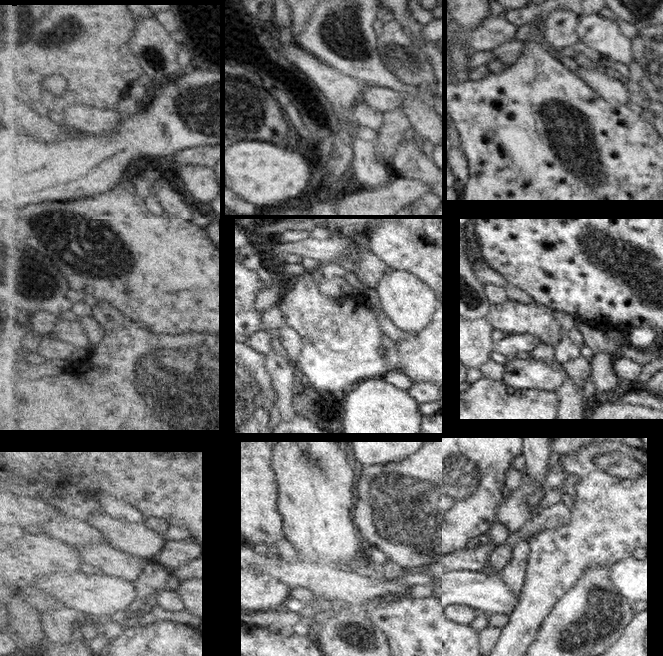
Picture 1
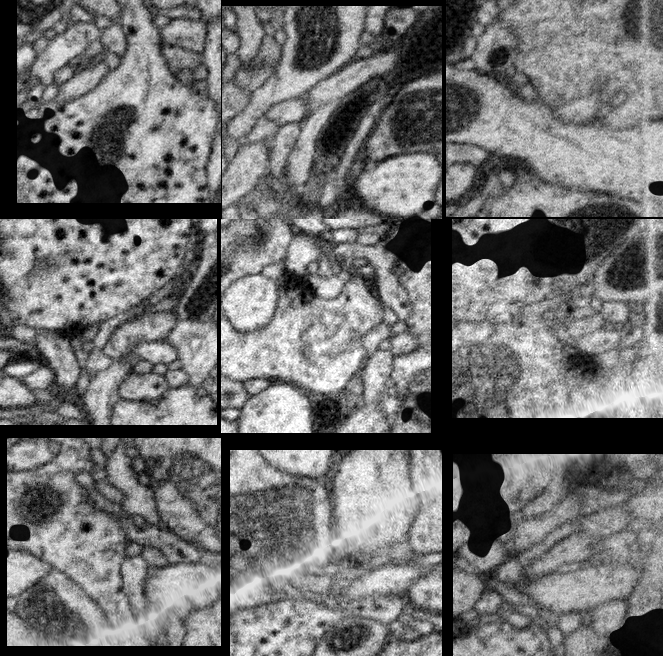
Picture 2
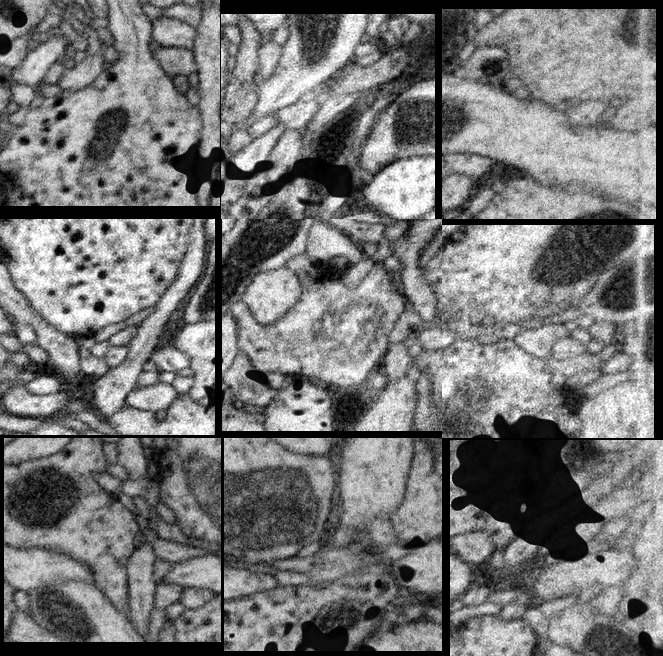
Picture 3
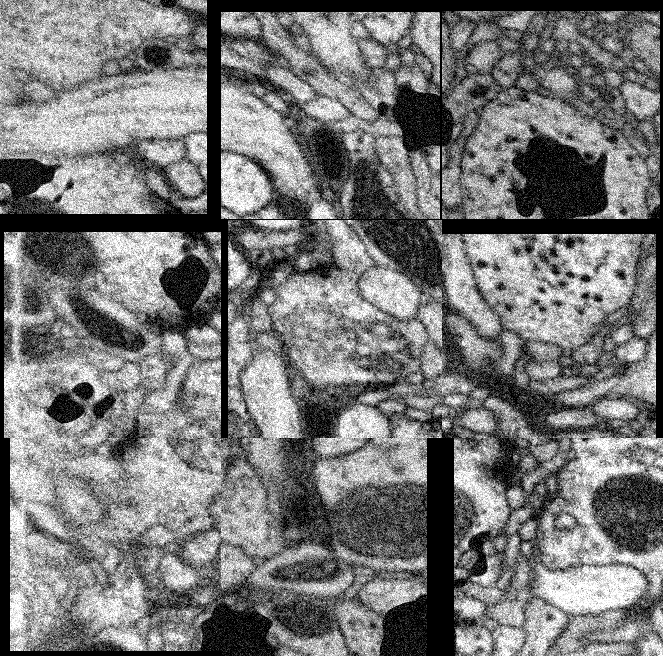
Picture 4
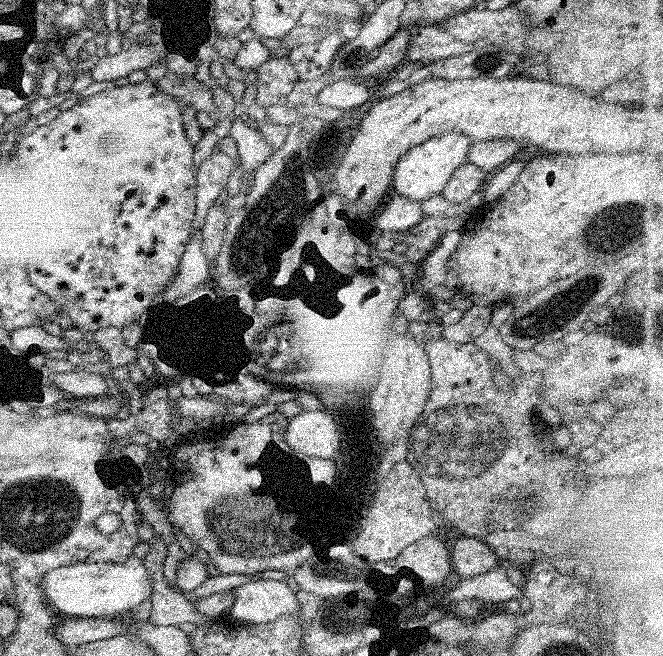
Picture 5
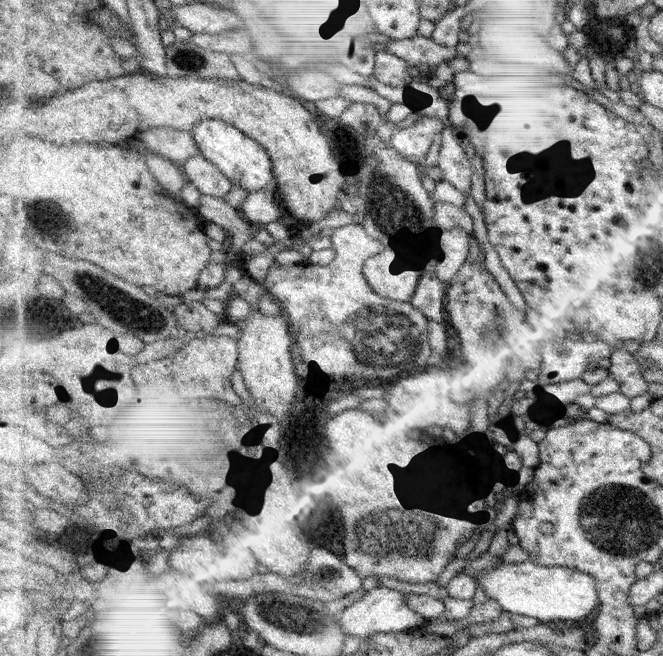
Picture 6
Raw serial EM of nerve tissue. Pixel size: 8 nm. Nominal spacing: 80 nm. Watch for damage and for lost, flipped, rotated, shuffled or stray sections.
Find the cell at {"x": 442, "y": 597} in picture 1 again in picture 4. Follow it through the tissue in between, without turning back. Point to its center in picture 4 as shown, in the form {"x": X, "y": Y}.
{"x": 387, "y": 597}

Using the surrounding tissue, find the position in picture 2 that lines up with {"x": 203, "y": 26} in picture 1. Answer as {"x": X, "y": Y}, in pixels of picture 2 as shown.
{"x": 452, "y": 21}

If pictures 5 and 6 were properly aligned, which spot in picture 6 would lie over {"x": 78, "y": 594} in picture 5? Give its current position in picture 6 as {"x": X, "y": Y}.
{"x": 577, "y": 600}

